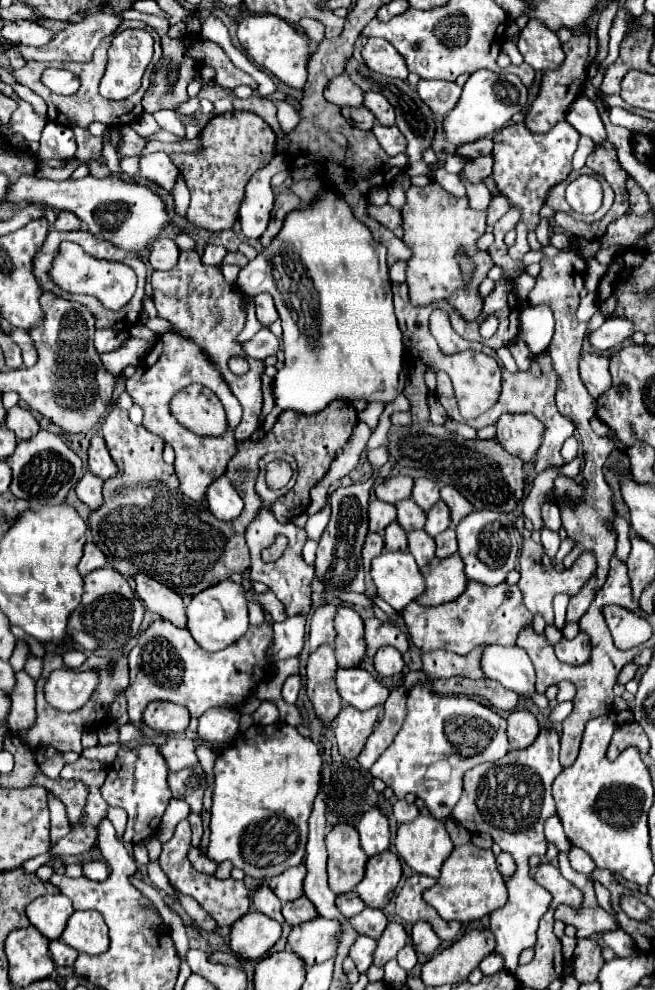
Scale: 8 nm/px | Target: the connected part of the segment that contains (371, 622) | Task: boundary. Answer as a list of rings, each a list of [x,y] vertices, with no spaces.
[[[379,618],[365,620],[365,642],[367,642],[367,658],[373,658],[381,646],[393,646],[401,654],[409,652],[407,636],[393,622],[383,622]]]

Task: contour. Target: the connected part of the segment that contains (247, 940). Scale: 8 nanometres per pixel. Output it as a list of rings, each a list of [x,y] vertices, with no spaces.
[[[251,910],[231,926],[229,938],[235,954],[257,960],[281,938],[281,924],[257,910]]]

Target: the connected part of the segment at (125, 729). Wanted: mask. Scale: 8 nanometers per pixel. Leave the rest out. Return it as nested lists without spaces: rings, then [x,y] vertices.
[[[123,724],[119,726],[119,752],[115,762],[109,768],[107,780],[101,788],[103,798],[109,806],[119,806],[127,812],[127,830],[123,834],[123,842],[137,844],[147,838],[151,838],[161,822],[161,816],[171,800],[171,790],[167,786],[167,774],[169,768],[165,764],[165,758],[161,756],[161,750],[157,744],[139,744],[135,748],[129,748],[133,740],[141,740],[143,732],[137,724]]]

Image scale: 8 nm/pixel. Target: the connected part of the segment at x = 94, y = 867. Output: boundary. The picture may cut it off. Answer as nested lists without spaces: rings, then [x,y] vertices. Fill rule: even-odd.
[[[91,860],[83,864],[83,874],[91,880],[105,880],[109,876],[109,868],[103,860]]]

